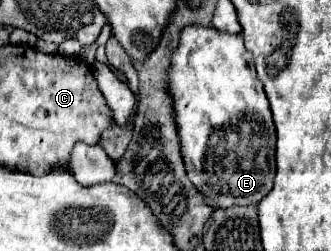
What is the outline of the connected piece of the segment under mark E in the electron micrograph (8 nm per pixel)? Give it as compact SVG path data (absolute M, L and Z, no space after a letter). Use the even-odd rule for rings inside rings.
M196 24L186 26L186 30L182 30L180 46L172 54L168 90L176 102L174 112L178 134L182 140L182 156L186 162L188 178L194 182L198 190L202 190L206 202L212 208L230 208L240 204L258 204L262 198L266 198L266 194L270 194L272 190L276 170L276 132L272 124L268 98L262 90L262 82L256 76L254 58L244 48L244 40L240 36L220 34L214 28L204 28Z

